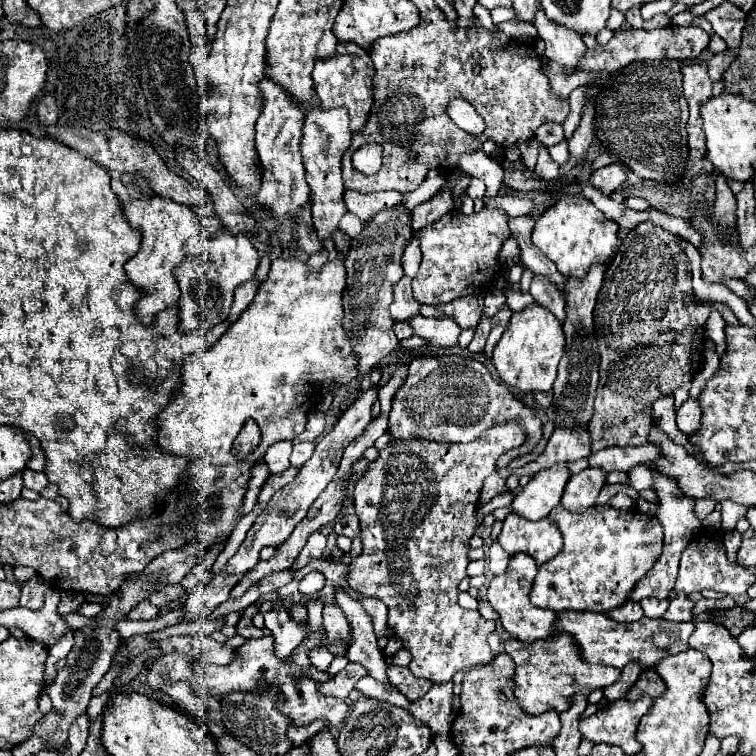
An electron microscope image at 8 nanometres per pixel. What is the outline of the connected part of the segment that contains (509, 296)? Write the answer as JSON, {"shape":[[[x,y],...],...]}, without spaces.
{"shape":[[[506,291],[506,303],[510,305],[512,311],[526,309],[532,301],[534,301],[534,299],[532,299],[530,293],[522,293],[522,291]]]}

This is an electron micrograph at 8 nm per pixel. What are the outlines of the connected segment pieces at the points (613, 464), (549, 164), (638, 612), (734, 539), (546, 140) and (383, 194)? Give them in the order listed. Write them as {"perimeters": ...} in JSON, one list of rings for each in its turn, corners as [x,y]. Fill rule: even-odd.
{"perimeters":[[[[640,445],[640,447],[610,447],[598,451],[598,455],[590,455],[590,465],[600,467],[604,471],[630,471],[630,467],[640,463],[652,463],[658,457],[656,445]]],[[[541,146],[535,166],[538,178],[540,179],[557,179],[559,174],[560,166],[554,162],[545,146]]],[[[626,601],[622,607],[618,607],[618,609],[610,609],[608,615],[610,615],[610,619],[614,619],[614,621],[630,623],[630,621],[638,621],[638,619],[642,619],[642,617],[644,617],[644,611],[642,611],[640,603]]],[[[737,530],[734,533],[727,532],[723,537],[723,546],[726,550],[728,560],[736,564],[736,552],[742,542],[742,535]]],[[[544,123],[544,125],[538,127],[538,131],[536,131],[536,139],[538,139],[542,145],[546,145],[546,147],[558,145],[560,141],[564,141],[562,125],[560,125],[560,123]]],[[[346,191],[344,193],[344,203],[350,213],[358,215],[360,219],[370,219],[378,211],[384,211],[386,207],[396,207],[406,203],[406,195],[398,191],[380,191],[380,193],[358,193],[358,191]]]]}

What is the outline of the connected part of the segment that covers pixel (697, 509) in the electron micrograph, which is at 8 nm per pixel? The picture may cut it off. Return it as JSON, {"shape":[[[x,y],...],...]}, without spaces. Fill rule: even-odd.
{"shape":[[[698,499],[696,505],[694,505],[694,513],[698,515],[698,519],[706,519],[716,507],[716,501],[714,499]]]}

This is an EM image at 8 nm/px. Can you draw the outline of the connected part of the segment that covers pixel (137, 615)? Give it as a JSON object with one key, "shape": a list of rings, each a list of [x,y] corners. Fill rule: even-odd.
{"shape":[[[142,601],[138,603],[138,607],[134,607],[134,611],[128,613],[128,619],[156,619],[158,617],[158,607],[152,605],[150,601]]]}

